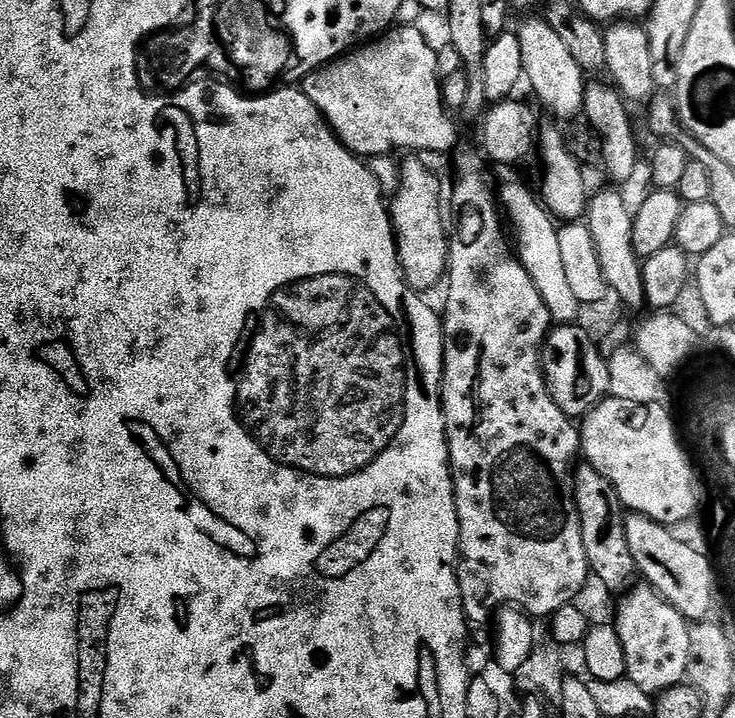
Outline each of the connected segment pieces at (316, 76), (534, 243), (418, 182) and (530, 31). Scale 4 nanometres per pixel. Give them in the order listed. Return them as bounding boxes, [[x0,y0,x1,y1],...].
[[302,26,457,158],[498,180,582,325],[390,158,450,294],[515,18,586,121]]

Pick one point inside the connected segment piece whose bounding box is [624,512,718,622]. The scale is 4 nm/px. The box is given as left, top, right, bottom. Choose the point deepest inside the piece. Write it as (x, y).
(677, 570)

